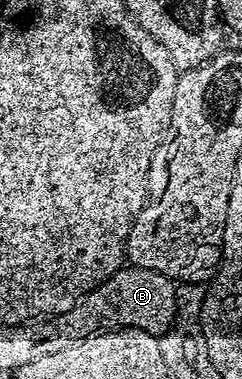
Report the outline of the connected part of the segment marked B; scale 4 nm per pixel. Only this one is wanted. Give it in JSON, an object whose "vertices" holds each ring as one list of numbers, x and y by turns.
{"vertices":[[131,265,118,270,112,276,95,287,89,295,77,303,74,309,70,309,65,315,55,316,56,327,68,337,83,337,85,335,99,335,106,331,117,329,131,329,133,331,149,331,154,336,165,334,177,322,178,319,178,287,173,280,168,279,162,273,147,271,141,267]]}

